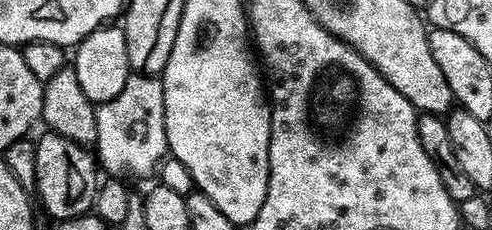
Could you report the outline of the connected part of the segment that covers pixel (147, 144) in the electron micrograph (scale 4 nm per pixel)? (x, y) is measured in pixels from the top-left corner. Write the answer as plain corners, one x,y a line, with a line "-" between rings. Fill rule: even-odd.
131,74
124,90
96,107
96,159
107,173
119,177
146,176
167,159
164,90
157,76

